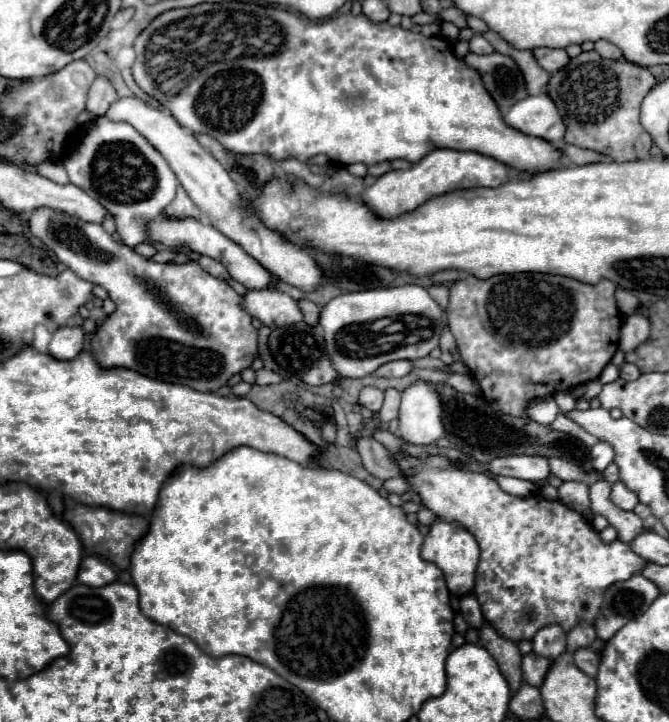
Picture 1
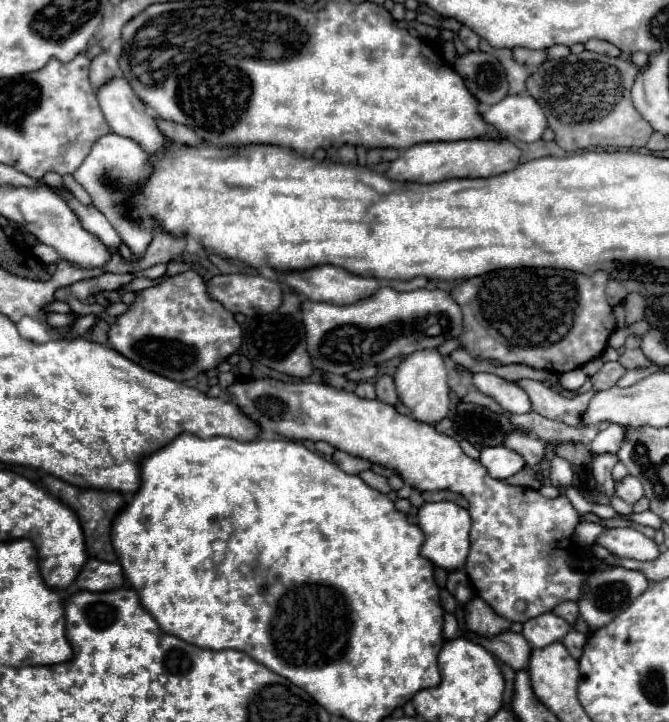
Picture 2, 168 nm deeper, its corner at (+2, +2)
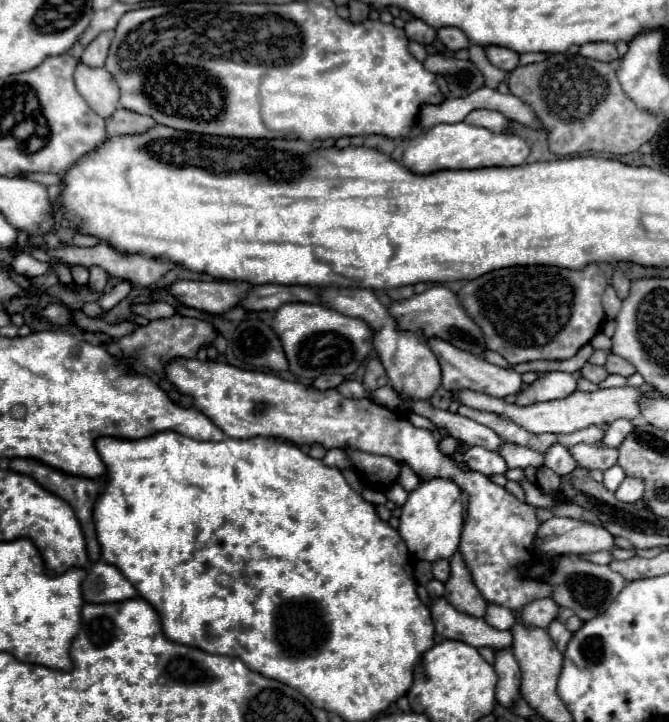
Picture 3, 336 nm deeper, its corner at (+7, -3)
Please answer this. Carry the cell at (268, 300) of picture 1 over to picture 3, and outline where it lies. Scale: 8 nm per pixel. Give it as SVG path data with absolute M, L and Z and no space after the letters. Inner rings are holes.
M176 280L170 284L168 292L184 306L210 312L210 314L222 314L236 306L236 298L248 290L250 284L234 284L234 282L222 282L222 280Z

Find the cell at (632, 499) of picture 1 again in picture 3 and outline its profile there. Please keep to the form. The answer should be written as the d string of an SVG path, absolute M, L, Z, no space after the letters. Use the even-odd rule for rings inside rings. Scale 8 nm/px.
M624 478L624 482L620 484L620 488L616 490L616 498L620 498L622 502L638 502L644 494L644 482L638 478Z

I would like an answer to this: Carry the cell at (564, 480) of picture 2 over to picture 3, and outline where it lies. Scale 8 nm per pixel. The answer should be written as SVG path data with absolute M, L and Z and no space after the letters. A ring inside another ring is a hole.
M552 444L546 452L544 452L544 466L554 470L558 476L566 476L570 474L578 462L572 458L570 450L562 444Z

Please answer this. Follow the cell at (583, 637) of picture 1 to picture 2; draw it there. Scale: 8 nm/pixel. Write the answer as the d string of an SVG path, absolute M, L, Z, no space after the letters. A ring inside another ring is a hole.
M565 601L565 603L557 605L557 607L553 609L553 613L559 615L559 617L563 617L571 627L575 627L577 617L579 617L579 607L577 607L575 601Z

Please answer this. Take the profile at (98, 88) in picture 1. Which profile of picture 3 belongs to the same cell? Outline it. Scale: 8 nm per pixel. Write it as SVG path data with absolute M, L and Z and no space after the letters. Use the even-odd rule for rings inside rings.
M100 32L82 52L82 62L88 62L88 66L104 66L108 46L112 42L112 32Z

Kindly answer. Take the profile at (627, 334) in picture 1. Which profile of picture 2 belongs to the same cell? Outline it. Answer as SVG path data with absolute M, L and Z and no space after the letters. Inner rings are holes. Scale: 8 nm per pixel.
M629 293L625 297L623 307L625 307L625 325L627 327L641 321L645 315L645 299L639 293Z

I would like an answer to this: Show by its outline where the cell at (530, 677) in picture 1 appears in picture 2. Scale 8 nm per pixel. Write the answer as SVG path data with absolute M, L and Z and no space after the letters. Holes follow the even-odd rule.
M501 633L501 637L493 637L493 641L485 641L483 637L475 637L473 641L487 647L499 661L505 661L513 671L525 671L531 657L531 645L525 641L521 633Z

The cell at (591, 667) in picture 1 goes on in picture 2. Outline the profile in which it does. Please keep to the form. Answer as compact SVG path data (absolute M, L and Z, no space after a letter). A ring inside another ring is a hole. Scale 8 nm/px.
M573 629L573 631L569 631L569 635L565 635L565 637L563 637L563 641L561 641L561 643L567 647L567 651L571 653L571 657L579 661L579 659L581 659L581 655L583 655L583 647L585 647L585 643L587 643L587 637Z

